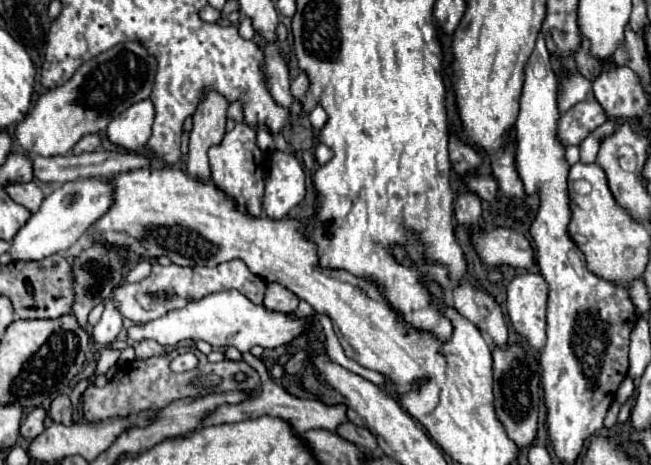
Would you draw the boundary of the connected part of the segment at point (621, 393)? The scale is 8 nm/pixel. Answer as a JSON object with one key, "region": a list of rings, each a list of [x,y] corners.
{"region":[[[626,377],[626,379],[622,381],[622,385],[620,385],[618,393],[616,393],[616,399],[618,399],[618,403],[620,403],[620,405],[624,405],[632,395],[634,395],[634,383],[632,383],[632,379],[630,379],[630,377]]]}

